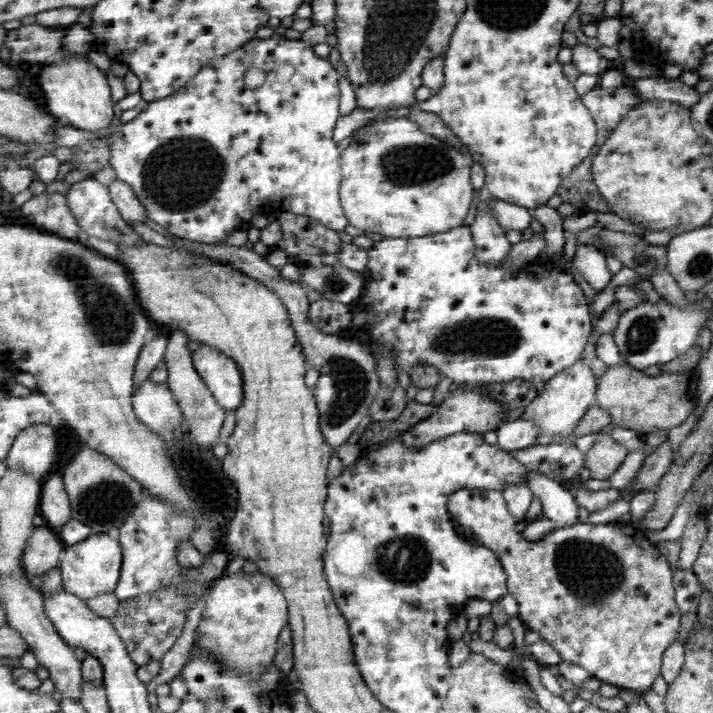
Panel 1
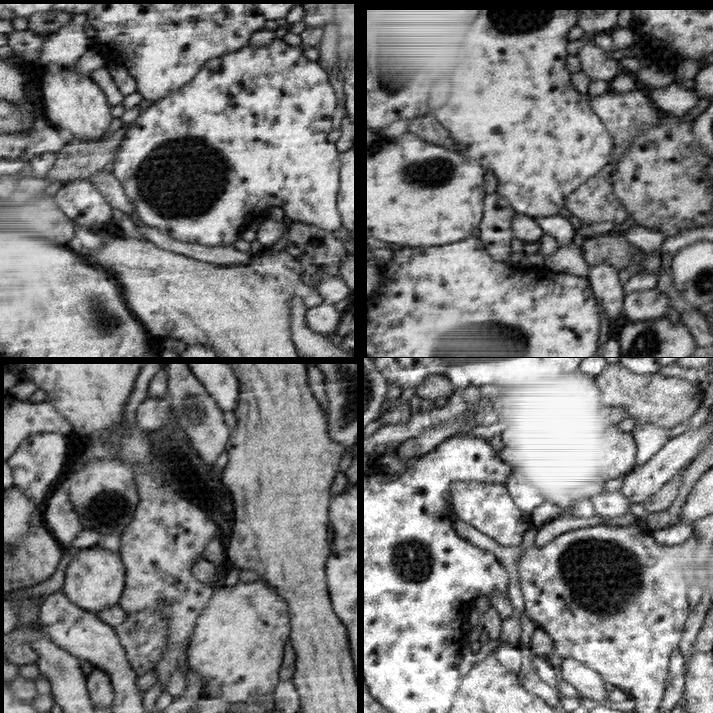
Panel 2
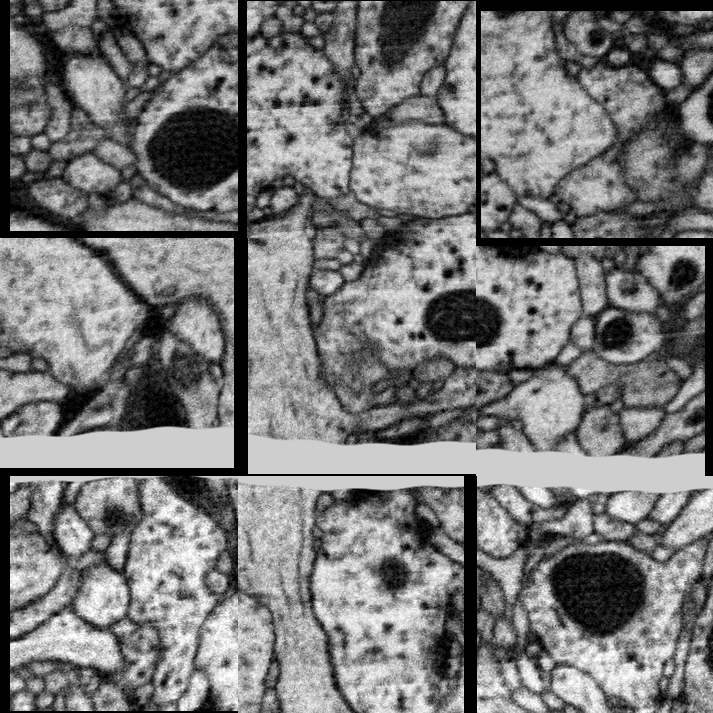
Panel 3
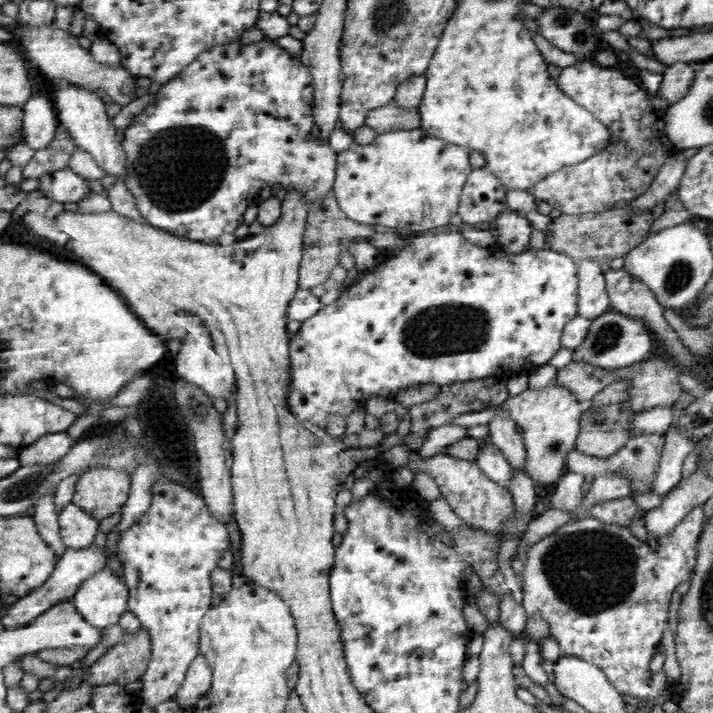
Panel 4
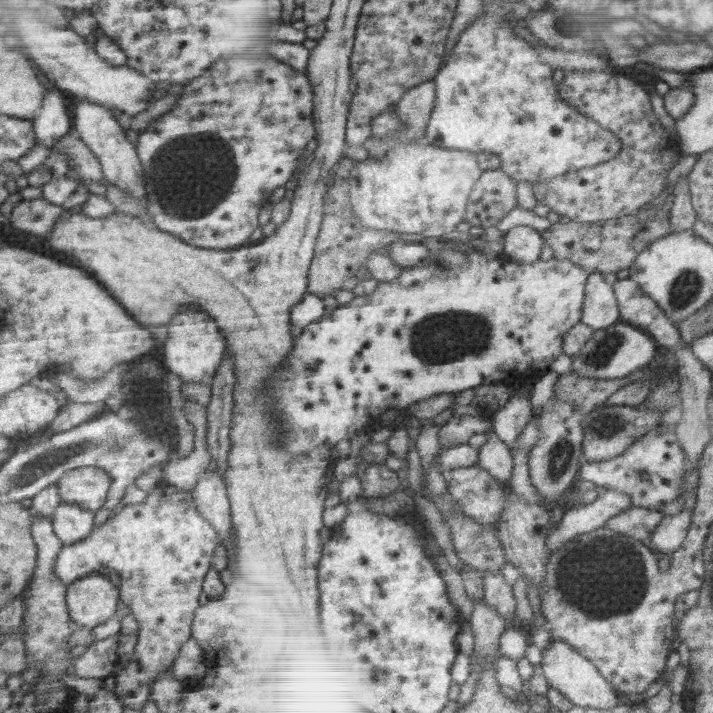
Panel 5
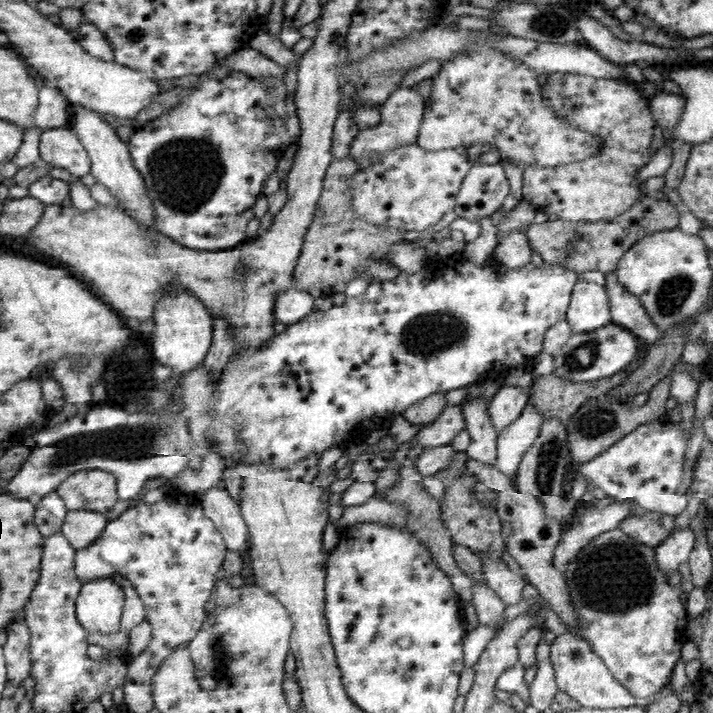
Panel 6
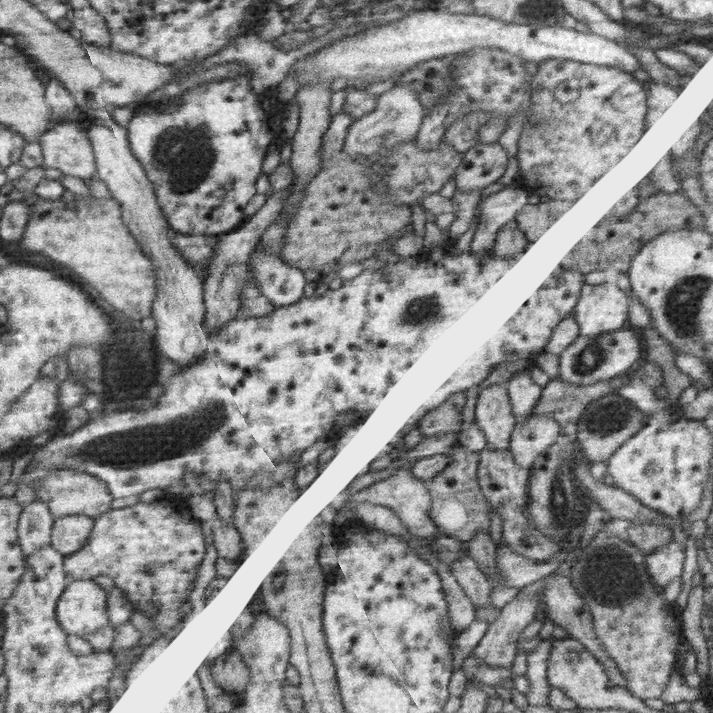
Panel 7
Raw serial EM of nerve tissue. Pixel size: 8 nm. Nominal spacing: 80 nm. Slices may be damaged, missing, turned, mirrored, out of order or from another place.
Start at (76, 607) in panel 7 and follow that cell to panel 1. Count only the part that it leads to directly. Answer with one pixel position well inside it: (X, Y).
(94, 567)

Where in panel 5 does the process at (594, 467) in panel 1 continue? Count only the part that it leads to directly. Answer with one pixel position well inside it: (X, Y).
(610, 430)

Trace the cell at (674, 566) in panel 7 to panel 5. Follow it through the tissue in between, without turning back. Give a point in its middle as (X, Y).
(669, 535)

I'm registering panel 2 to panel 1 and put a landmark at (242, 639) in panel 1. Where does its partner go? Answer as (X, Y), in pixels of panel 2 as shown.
(245, 646)

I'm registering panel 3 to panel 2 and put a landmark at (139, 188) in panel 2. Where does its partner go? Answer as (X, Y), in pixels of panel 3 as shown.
(152, 159)

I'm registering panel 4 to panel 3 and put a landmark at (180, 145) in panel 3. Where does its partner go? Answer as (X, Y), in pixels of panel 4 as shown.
(161, 163)

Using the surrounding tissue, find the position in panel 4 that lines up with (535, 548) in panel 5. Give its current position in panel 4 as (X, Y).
(526, 541)

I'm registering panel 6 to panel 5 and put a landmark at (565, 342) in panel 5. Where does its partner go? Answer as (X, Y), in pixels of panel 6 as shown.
(556, 341)

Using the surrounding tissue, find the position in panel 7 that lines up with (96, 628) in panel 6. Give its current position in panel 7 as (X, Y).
(77, 623)

